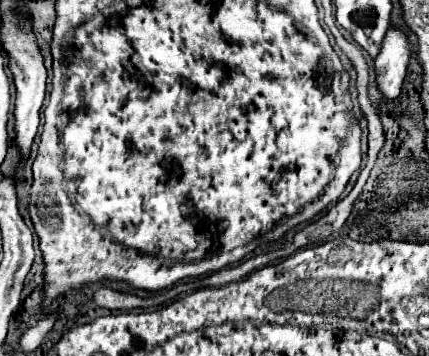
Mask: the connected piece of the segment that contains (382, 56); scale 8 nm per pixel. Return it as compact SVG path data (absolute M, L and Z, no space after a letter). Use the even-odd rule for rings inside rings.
M390 27L384 35L380 53L374 59L374 71L380 91L386 97L396 97L402 91L402 83L408 73L408 63L412 57L412 43L406 33L398 27Z

